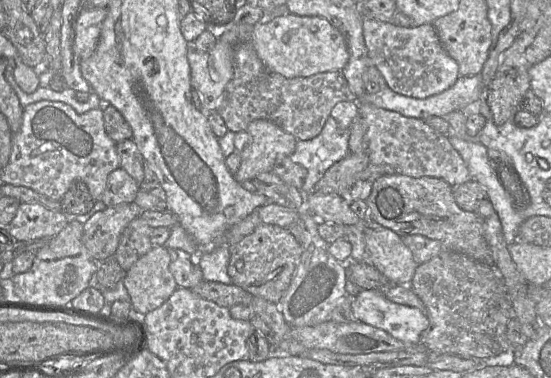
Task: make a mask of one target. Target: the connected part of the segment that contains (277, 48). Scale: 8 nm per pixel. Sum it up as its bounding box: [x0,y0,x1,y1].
[253,16,349,78]

